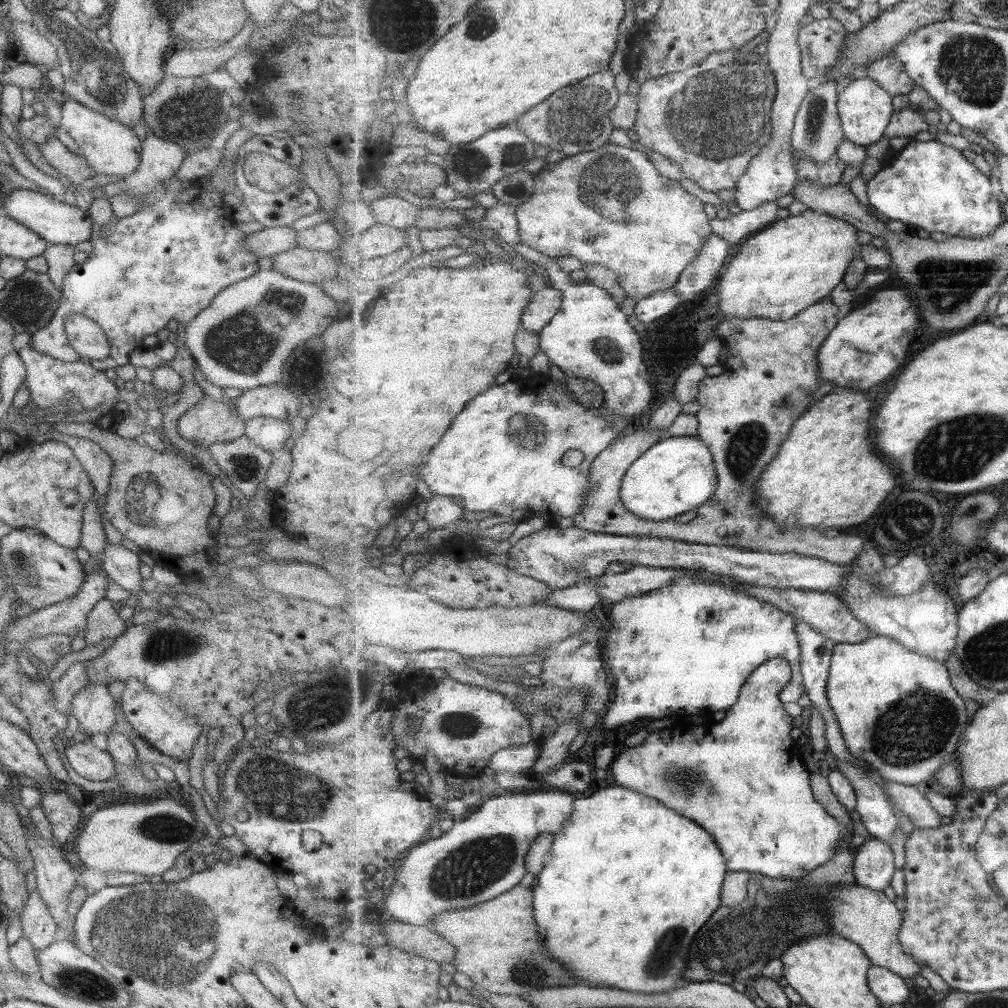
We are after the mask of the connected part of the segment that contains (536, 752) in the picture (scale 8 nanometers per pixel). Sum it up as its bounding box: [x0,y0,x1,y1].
[490,742,546,773]

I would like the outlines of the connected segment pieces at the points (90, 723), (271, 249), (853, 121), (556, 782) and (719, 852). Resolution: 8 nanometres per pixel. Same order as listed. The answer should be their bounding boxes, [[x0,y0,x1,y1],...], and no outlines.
[[72,682,116,737],[247,226,297,258],[839,76,896,147],[541,761,594,792],[534,786,731,994]]

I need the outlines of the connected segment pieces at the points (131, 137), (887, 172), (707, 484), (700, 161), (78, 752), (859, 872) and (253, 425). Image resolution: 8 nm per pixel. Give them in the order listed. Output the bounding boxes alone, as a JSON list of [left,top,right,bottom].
[[61,99,143,178],[869,138,1007,238],[622,436,719,521],[634,51,778,194],[61,741,117,782],[856,838,896,892],[245,416,293,451]]

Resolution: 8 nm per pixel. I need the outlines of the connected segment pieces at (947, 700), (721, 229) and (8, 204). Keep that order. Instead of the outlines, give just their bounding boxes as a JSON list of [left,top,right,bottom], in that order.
[[828,635,970,787],[712,201,780,248],[4,190,93,247]]

